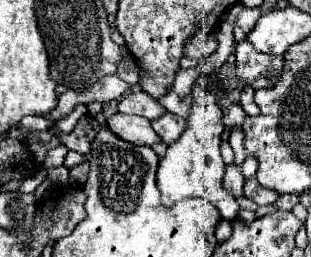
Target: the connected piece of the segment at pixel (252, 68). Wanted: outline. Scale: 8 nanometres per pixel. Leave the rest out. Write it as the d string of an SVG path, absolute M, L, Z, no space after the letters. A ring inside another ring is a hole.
M239 42L235 48L235 72L243 84L249 84L253 90L269 88L279 80L283 72L283 56L265 56L249 44Z

